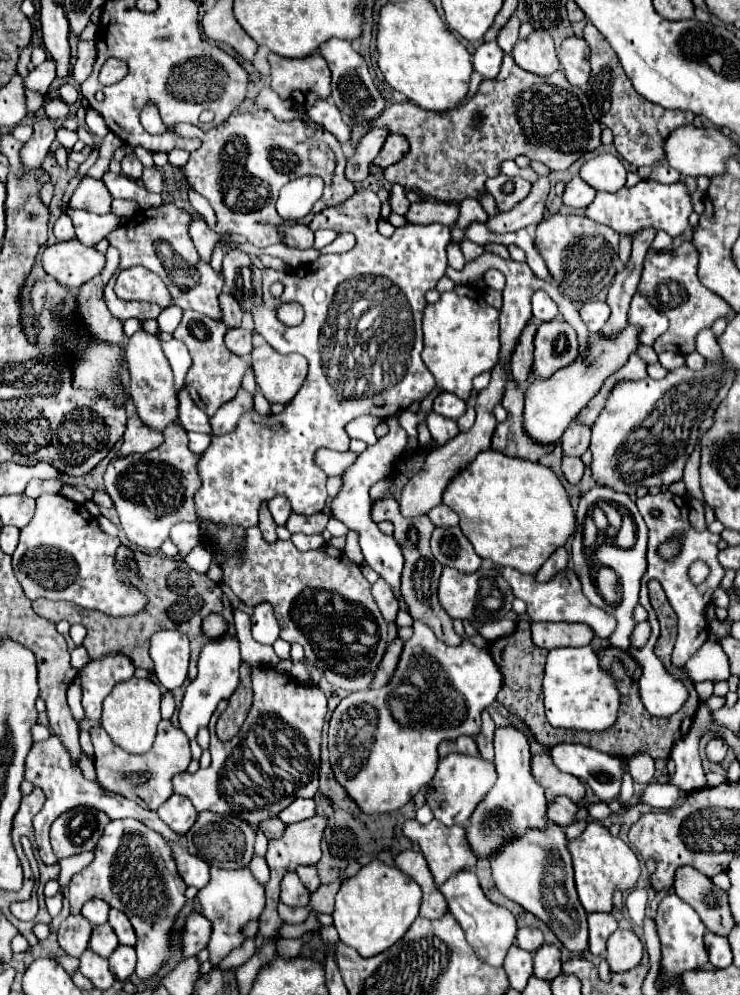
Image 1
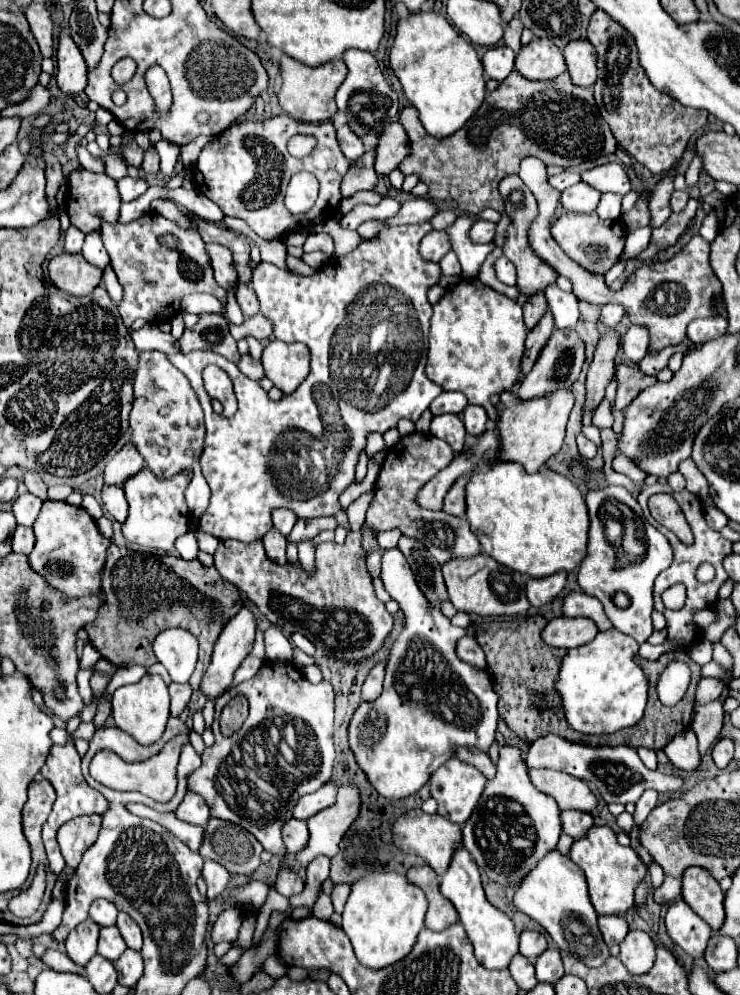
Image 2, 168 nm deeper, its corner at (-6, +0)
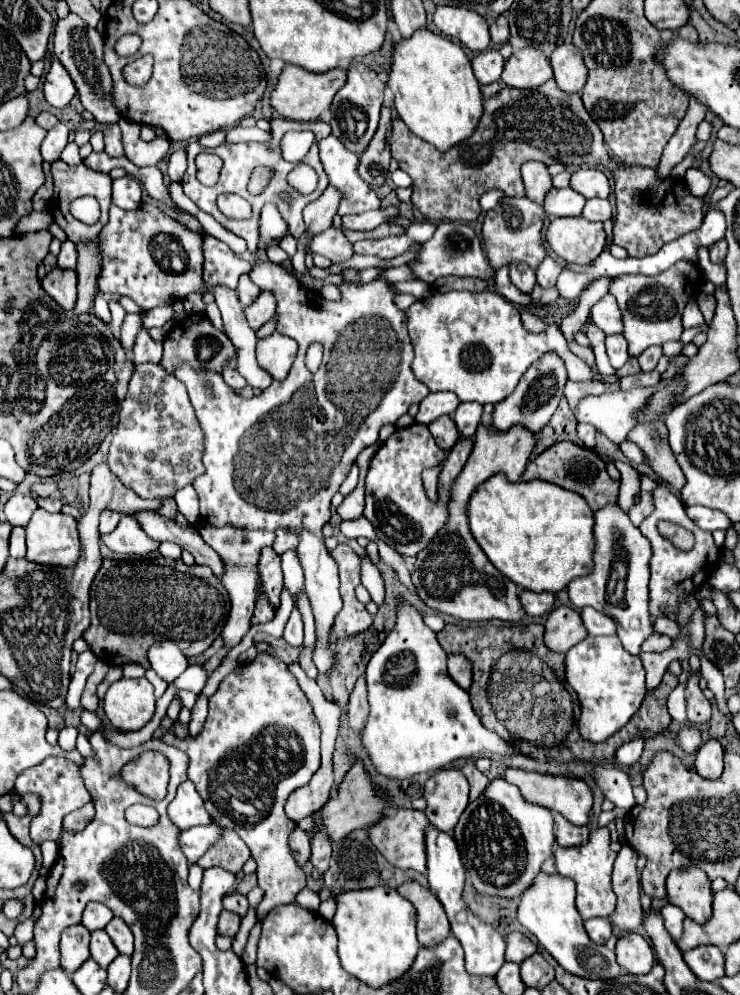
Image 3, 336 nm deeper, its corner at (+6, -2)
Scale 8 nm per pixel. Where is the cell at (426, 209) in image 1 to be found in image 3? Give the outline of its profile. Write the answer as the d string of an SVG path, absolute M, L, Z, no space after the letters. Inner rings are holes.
M386 207L386 209L378 209L378 211L360 213L360 215L344 215L342 227L354 229L354 231L370 231L370 229L376 229L380 223L390 221L396 215L398 215L398 207Z

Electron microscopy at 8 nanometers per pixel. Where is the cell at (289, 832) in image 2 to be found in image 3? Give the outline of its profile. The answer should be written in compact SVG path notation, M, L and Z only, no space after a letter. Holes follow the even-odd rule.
M296 829L290 837L290 847L294 851L296 863L302 867L304 863L310 861L310 835L302 829Z

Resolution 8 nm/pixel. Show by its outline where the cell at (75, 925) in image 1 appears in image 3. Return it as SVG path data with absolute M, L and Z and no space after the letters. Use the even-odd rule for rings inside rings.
M72 925L62 933L62 969L70 975L74 973L88 957L88 943L90 943L90 931L84 925Z

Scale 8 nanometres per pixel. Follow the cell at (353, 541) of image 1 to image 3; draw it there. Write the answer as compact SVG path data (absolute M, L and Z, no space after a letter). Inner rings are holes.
M422 423L396 429L372 457L366 477L364 517L374 525L378 539L404 557L416 557L432 541L438 529L448 523L446 507L432 503L422 483L422 471L440 465L444 459L446 451L436 445L428 425Z

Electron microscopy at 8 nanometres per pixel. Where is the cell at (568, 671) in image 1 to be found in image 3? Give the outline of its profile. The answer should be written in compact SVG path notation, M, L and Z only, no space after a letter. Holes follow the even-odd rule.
M616 635L592 637L574 645L566 653L566 681L578 693L582 715L578 719L580 735L592 743L600 743L622 729L644 701L644 667L638 657L624 651Z

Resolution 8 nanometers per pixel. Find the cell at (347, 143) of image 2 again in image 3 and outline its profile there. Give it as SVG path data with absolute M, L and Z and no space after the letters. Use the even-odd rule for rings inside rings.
M334 135L322 139L318 147L320 147L320 159L330 179L330 185L344 195L338 209L340 217L350 213L366 213L380 207L380 199L376 191L370 189L356 173L356 167L358 167L356 153L348 151Z

